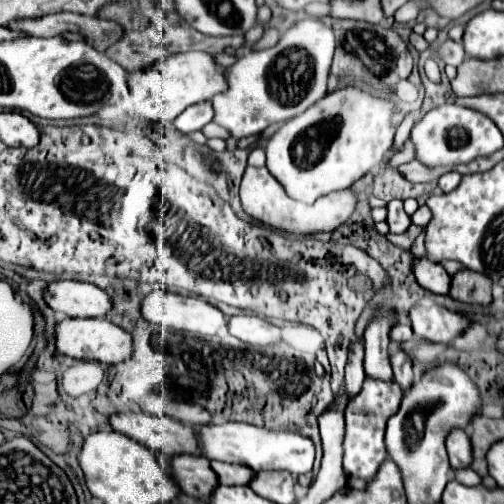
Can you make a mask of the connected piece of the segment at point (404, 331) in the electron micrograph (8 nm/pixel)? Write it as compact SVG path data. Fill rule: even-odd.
M397 324L397 326L393 326L391 332L389 332L389 340L401 344L401 342L407 342L407 340L411 338L411 334L413 334L413 330L411 330L409 324Z

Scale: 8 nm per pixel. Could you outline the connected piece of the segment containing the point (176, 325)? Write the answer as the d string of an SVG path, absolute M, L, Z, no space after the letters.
M155 290L149 296L145 296L145 300L141 304L141 312L143 312L145 320L159 324L163 328L171 328L171 330L203 332L203 336L217 336L219 332L227 332L227 316L219 308L211 306L209 302L191 298L191 296L179 296L173 292Z

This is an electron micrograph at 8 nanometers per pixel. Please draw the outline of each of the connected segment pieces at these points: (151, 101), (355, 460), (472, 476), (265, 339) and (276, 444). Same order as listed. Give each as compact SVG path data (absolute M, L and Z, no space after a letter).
M205 52L175 54L169 56L167 60L151 64L151 68L145 68L143 72L129 72L127 84L129 84L129 94L135 100L133 114L161 124L173 122L175 116L179 116L187 106L201 100L211 100L217 92L223 92L227 88L215 60Z
M365 378L361 392L349 400L347 410L345 410L345 458L343 458L343 468L347 474L361 478L365 482L369 482L383 460L387 460L387 448L383 442L383 426L385 420L389 418L389 408L399 408L403 390L399 388L399 384L395 384L395 380L375 380L375 378Z
M457 470L455 480L465 486L479 486L481 484L481 478L473 470Z
M233 316L229 320L229 332L231 336L259 348L275 346L281 342L281 328L257 316Z
M225 422L209 424L197 430L201 440L201 450L209 460L221 460L229 464L243 464L255 472L261 470L287 470L295 476L307 474L313 468L315 448L313 442L297 432L289 430L269 430L245 422Z

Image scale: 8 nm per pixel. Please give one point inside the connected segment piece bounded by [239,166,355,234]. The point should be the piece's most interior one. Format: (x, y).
(263, 197)

